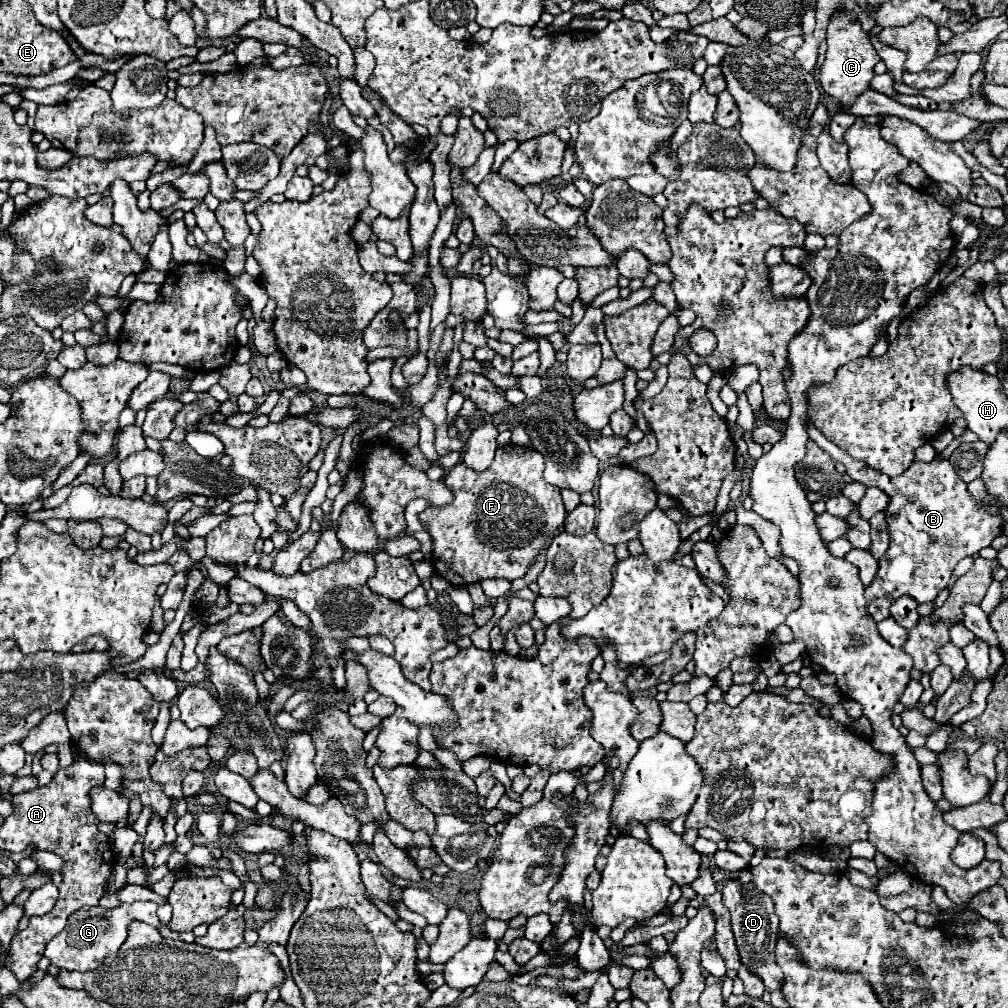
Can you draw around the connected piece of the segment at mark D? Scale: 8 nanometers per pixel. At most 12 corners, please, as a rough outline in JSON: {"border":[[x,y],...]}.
{"border":[[737,880],[723,886],[743,966],[779,990],[773,900]]}

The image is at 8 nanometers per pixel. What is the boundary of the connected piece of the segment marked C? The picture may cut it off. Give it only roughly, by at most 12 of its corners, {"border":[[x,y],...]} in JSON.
{"border":[[835,10],[821,88],[843,106],[869,88],[879,56],[857,14]]}

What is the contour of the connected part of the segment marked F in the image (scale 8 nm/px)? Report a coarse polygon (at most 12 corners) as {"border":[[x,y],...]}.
{"border":[[497,448],[419,514],[453,586],[523,578],[565,520],[539,452]]}

